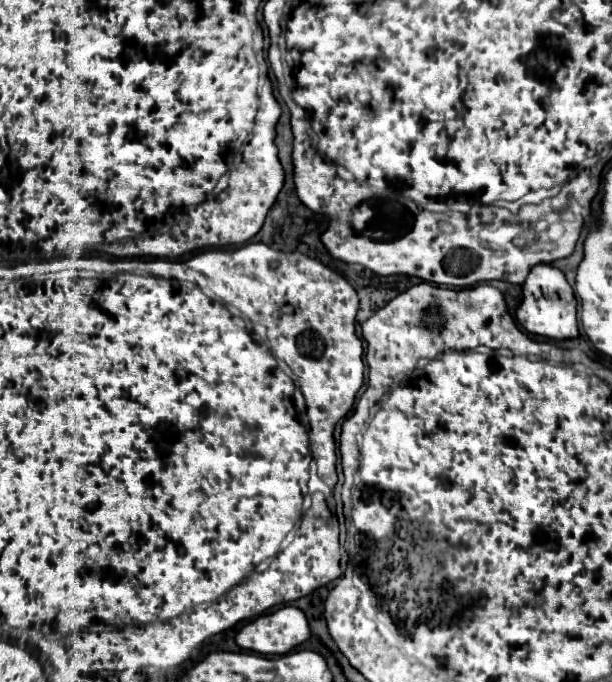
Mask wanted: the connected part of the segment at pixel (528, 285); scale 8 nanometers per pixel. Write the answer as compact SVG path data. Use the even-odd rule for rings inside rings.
M537 264L529 270L529 276L523 282L523 300L515 312L517 322L531 334L545 336L551 340L567 340L577 338L577 304L575 302L563 302L559 298L559 292L571 292L569 282L565 280L563 272L553 268L551 264Z

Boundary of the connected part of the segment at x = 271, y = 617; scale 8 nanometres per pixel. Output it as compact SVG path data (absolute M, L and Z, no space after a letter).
M295 606L257 616L235 634L235 644L259 654L287 654L309 638L305 614Z

